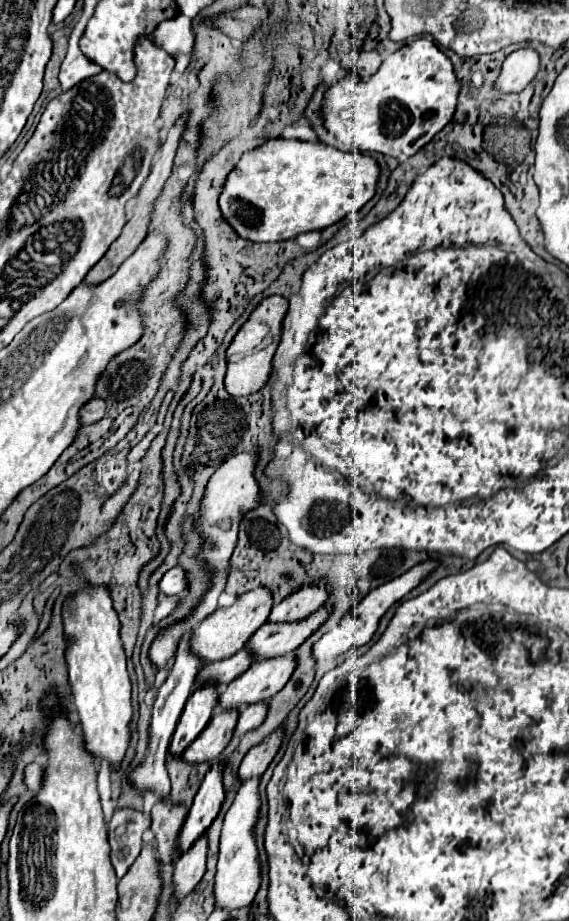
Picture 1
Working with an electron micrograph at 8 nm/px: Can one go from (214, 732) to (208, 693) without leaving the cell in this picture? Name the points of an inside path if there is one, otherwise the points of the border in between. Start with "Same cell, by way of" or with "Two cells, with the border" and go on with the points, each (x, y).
Two cells, with the border (182, 757), (184, 750), (196, 740), (202, 733), (202, 730), (208, 725), (211, 715), (213, 715), (216, 709)

